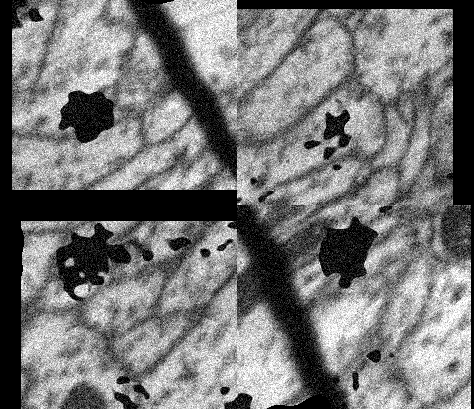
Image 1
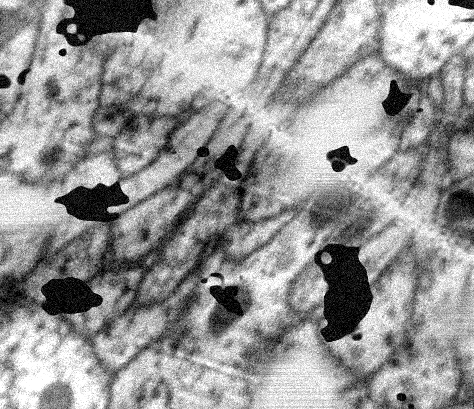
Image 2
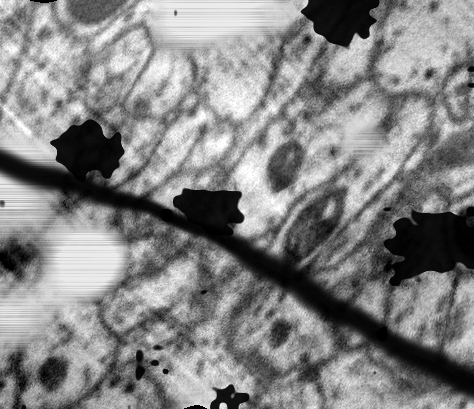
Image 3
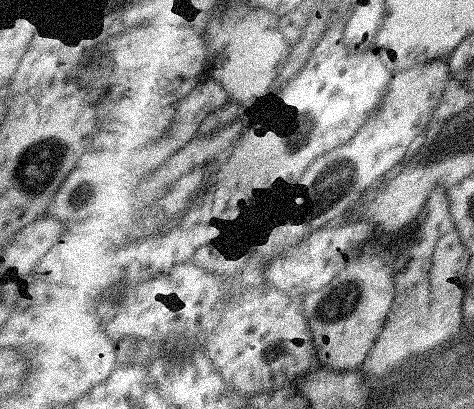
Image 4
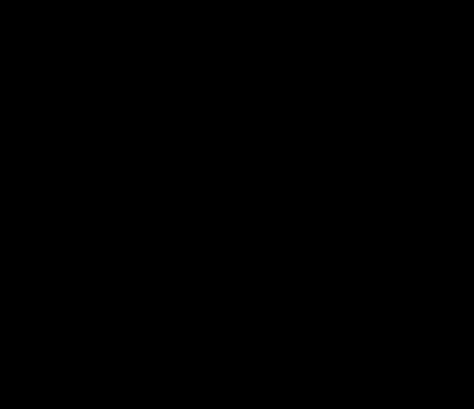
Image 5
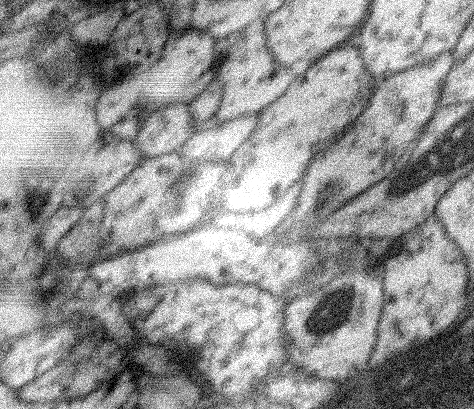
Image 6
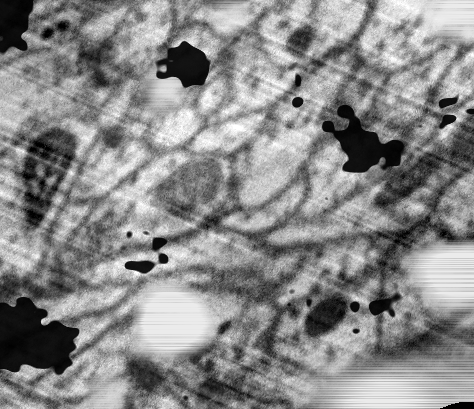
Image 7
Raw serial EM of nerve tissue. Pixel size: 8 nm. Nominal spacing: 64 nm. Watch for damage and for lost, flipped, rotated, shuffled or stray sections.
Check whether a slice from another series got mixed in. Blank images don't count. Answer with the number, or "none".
none

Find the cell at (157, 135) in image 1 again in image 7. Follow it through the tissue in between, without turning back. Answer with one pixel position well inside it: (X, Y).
(172, 131)

